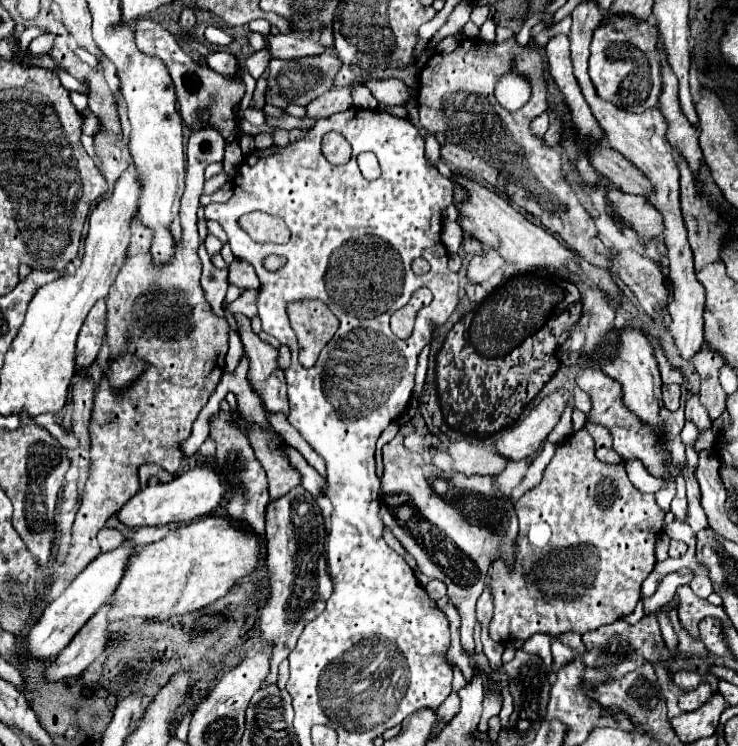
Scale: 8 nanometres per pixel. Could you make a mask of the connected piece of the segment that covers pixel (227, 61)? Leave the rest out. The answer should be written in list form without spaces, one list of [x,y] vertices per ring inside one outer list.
[[[219,50],[217,52],[209,52],[209,54],[203,56],[203,60],[205,60],[205,64],[209,68],[213,68],[219,74],[229,74],[229,76],[239,74],[237,72],[237,60],[235,60],[235,56],[227,54],[227,52],[219,52]]]

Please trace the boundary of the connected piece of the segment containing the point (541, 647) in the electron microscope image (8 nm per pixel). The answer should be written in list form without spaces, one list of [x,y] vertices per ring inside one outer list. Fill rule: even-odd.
[[[537,633],[533,634],[531,638],[527,638],[527,640],[525,640],[523,650],[531,652],[531,654],[539,654],[539,656],[543,658],[545,666],[547,666],[547,668],[551,668],[551,648],[549,648],[549,644],[551,644],[551,636]]]

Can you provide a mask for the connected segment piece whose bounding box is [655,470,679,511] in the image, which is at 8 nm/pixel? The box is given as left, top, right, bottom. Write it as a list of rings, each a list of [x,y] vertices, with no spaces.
[[[671,470],[666,476],[667,483],[665,488],[655,493],[656,501],[664,511],[670,511],[670,503],[676,493],[675,478],[677,478],[678,475],[679,472],[677,472],[677,470]]]

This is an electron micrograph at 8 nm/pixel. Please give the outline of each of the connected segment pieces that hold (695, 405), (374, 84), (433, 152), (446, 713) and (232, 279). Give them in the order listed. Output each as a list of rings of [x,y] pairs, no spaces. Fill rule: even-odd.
[[[693,394],[693,396],[687,398],[687,404],[685,404],[685,420],[693,422],[699,432],[707,432],[711,428],[711,418],[705,412],[705,408],[699,404],[699,396],[697,394]]]
[[[367,80],[365,86],[371,90],[371,94],[379,104],[387,106],[405,104],[409,98],[415,96],[401,80]]]
[[[427,136],[425,138],[425,156],[427,156],[427,160],[429,160],[429,164],[431,166],[437,166],[437,162],[441,160],[441,146],[439,146],[439,142],[433,138],[433,136]]]
[[[451,692],[451,696],[437,708],[437,714],[443,718],[443,722],[449,722],[459,712],[459,696],[457,692]]]
[[[233,260],[229,266],[229,284],[237,284],[241,288],[257,288],[259,278],[249,262]]]

